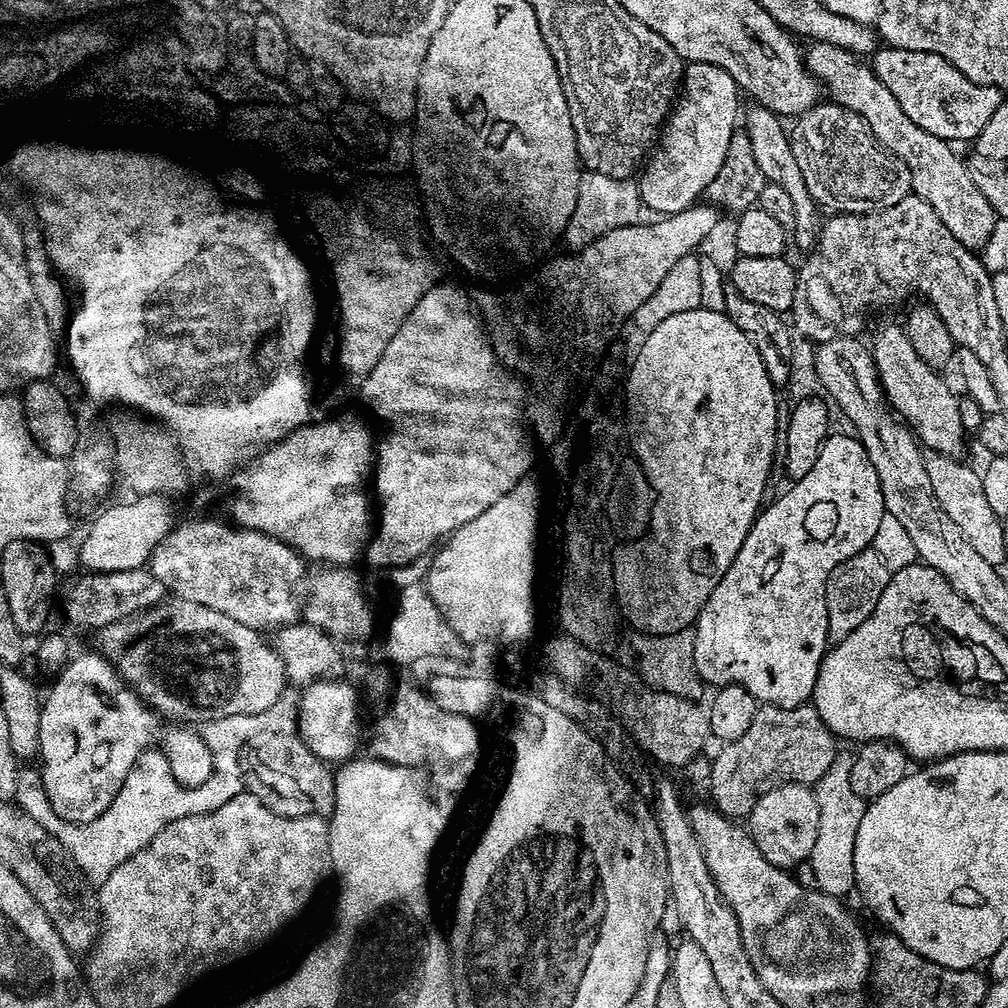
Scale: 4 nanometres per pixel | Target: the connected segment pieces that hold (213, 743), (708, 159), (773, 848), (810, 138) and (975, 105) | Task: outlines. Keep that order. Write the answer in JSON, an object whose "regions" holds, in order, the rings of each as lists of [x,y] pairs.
{"regions":[[[[279,707],[267,708],[262,710],[262,714],[230,714],[229,716],[206,721],[202,726],[202,735],[207,751],[210,753],[211,763],[212,760],[216,763],[216,773],[213,776],[211,773],[198,788],[184,788],[172,777],[172,771],[163,751],[145,750],[141,752],[136,759],[136,764],[126,774],[122,786],[116,791],[114,802],[110,802],[108,809],[102,814],[98,814],[98,818],[82,824],[82,848],[86,844],[84,840],[88,840],[88,834],[90,834],[90,852],[98,852],[98,854],[92,854],[92,856],[104,856],[104,868],[114,871],[119,864],[128,860],[133,853],[144,848],[152,840],[154,834],[160,832],[171,820],[177,820],[183,816],[202,814],[222,806],[222,802],[226,802],[234,795],[234,788],[231,788],[231,784],[235,782],[236,771],[240,768],[239,762],[236,761],[240,756],[240,748],[242,756],[242,749],[249,740],[263,737],[263,732],[270,731],[279,722],[280,711]]],[[[706,62],[689,63],[685,67],[682,77],[682,91],[666,121],[664,148],[660,148],[656,161],[650,162],[648,176],[638,178],[640,202],[651,206],[653,213],[664,214],[667,208],[682,208],[684,210],[691,208],[705,195],[710,182],[717,178],[718,172],[722,170],[731,140],[738,132],[736,111],[740,108],[740,99],[742,99],[742,93],[736,87],[734,78],[730,78],[730,74],[726,70]]],[[[787,784],[770,790],[770,794],[762,794],[746,818],[746,831],[766,862],[785,870],[795,869],[795,864],[800,864],[803,860],[805,863],[811,857],[814,842],[818,838],[818,802],[815,791],[807,784]]],[[[821,102],[795,117],[793,124],[796,125],[790,128],[792,153],[794,159],[798,161],[800,177],[806,182],[806,190],[810,190],[810,194],[821,209],[832,214],[880,212],[902,202],[902,198],[906,198],[912,192],[910,170],[903,161],[895,158],[876,140],[866,120],[854,110],[843,108],[841,104],[835,102]]],[[[880,46],[871,57],[870,67],[915,125],[949,142],[974,141],[1002,101],[999,88],[970,82],[946,58],[923,50]]]]}

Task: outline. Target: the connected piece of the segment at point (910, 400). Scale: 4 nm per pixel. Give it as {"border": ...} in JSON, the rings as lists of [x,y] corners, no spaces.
{"border":[[[900,322],[882,325],[873,334],[872,344],[870,340],[870,351],[889,405],[912,429],[917,441],[925,449],[939,452],[942,456],[963,457],[966,433],[962,426],[957,393],[952,393],[951,386],[939,376],[941,373],[935,367],[928,365],[915,353],[905,325]]]}

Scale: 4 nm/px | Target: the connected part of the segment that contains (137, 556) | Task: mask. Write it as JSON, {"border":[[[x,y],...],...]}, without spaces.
{"border":[[[144,496],[98,513],[96,524],[89,526],[80,544],[81,569],[89,572],[117,572],[145,567],[153,550],[174,527],[172,508],[168,503],[162,496]]]}

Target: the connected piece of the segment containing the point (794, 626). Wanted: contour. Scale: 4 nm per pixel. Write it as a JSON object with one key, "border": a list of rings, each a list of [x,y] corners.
{"border":[[[829,435],[820,447],[818,462],[814,462],[814,467],[810,469],[810,474],[806,474],[801,480],[795,481],[791,485],[793,488],[785,494],[781,500],[776,500],[772,505],[767,507],[757,516],[753,522],[751,530],[746,534],[746,542],[742,542],[742,550],[738,550],[738,558],[726,570],[722,582],[714,586],[714,594],[706,602],[706,606],[700,612],[700,616],[694,625],[694,656],[696,669],[698,670],[705,685],[723,686],[725,684],[737,684],[750,694],[760,704],[776,704],[779,708],[797,708],[800,704],[807,704],[811,701],[812,691],[816,685],[818,672],[824,661],[824,653],[830,647],[828,638],[828,607],[826,606],[826,586],[828,579],[834,574],[842,562],[854,558],[856,554],[867,548],[871,548],[874,534],[878,534],[878,524],[884,517],[884,499],[882,498],[882,486],[878,482],[878,470],[870,462],[863,444],[855,435],[836,436]]]}

